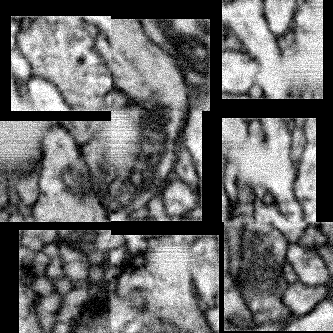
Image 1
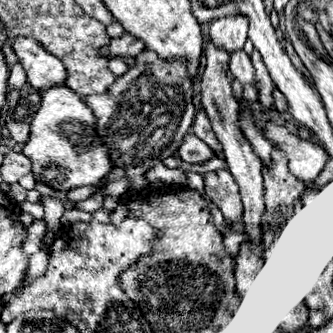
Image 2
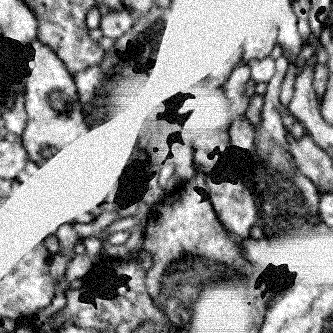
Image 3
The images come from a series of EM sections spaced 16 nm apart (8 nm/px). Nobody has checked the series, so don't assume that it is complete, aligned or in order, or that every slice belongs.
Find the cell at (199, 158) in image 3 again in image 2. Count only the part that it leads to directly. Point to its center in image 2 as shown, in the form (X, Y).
(195, 151)

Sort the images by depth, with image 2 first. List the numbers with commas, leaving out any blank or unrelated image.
2, 1, 3

